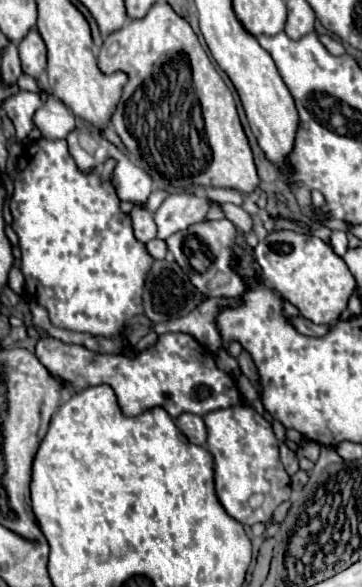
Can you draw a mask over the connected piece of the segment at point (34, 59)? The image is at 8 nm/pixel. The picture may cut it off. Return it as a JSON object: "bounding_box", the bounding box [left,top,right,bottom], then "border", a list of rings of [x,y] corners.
{"bounding_box":[19,30,47,80],"border":[[[31,30],[19,44],[19,58],[21,58],[21,68],[25,74],[31,78],[39,80],[45,66],[47,66],[47,48],[39,36],[37,30]]]}

